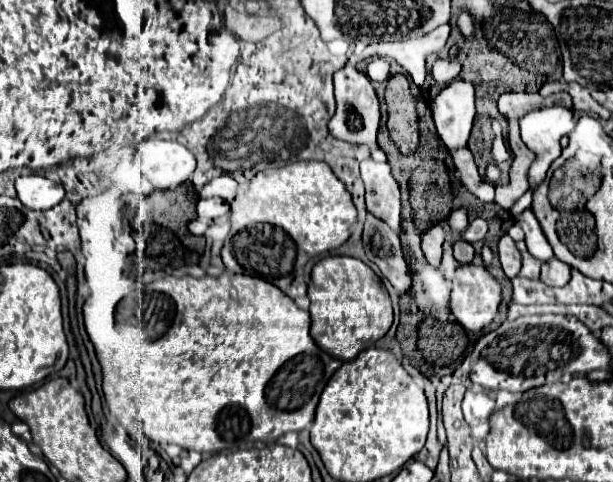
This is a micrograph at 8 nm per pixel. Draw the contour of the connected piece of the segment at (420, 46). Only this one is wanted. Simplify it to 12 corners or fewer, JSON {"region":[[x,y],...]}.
{"region":[[450,24],[422,38],[376,42],[376,56],[394,58],[418,86],[428,56],[444,48]]}

